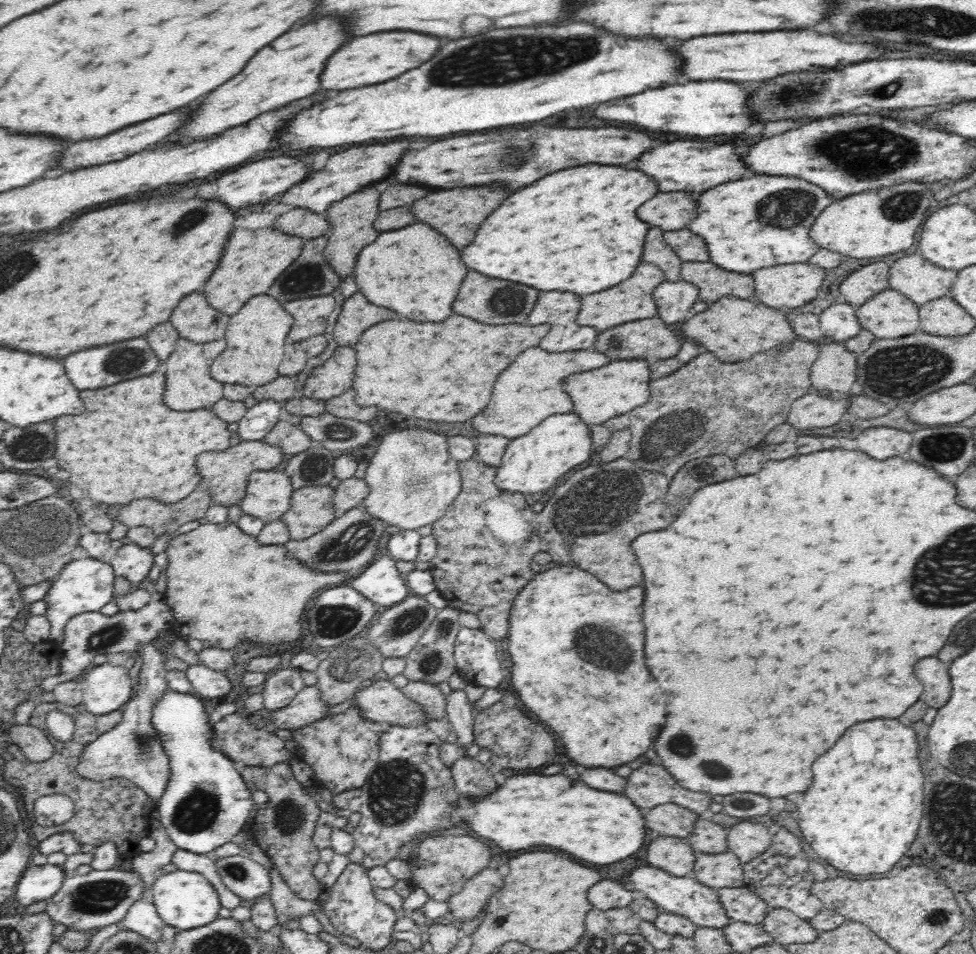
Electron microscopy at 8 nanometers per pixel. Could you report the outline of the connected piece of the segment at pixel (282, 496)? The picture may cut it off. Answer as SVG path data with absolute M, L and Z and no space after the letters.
M254 471L239 504L245 514L269 523L288 512L294 491L290 477L284 471Z

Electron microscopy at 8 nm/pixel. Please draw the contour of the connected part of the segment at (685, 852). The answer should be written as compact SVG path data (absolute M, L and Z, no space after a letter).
M658 836L650 842L646 850L646 860L650 866L658 866L672 876L686 876L692 872L694 866L694 850L680 838Z

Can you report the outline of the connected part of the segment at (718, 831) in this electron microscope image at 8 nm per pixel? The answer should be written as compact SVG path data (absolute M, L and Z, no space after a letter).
M698 820L688 842L698 852L718 854L727 850L726 830L710 820Z

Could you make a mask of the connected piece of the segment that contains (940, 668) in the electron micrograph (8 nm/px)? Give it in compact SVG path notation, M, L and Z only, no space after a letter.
M930 656L920 660L914 672L924 686L924 694L920 700L924 700L928 706L932 706L932 712L936 712L936 708L942 708L950 700L950 692L952 692L946 664Z

